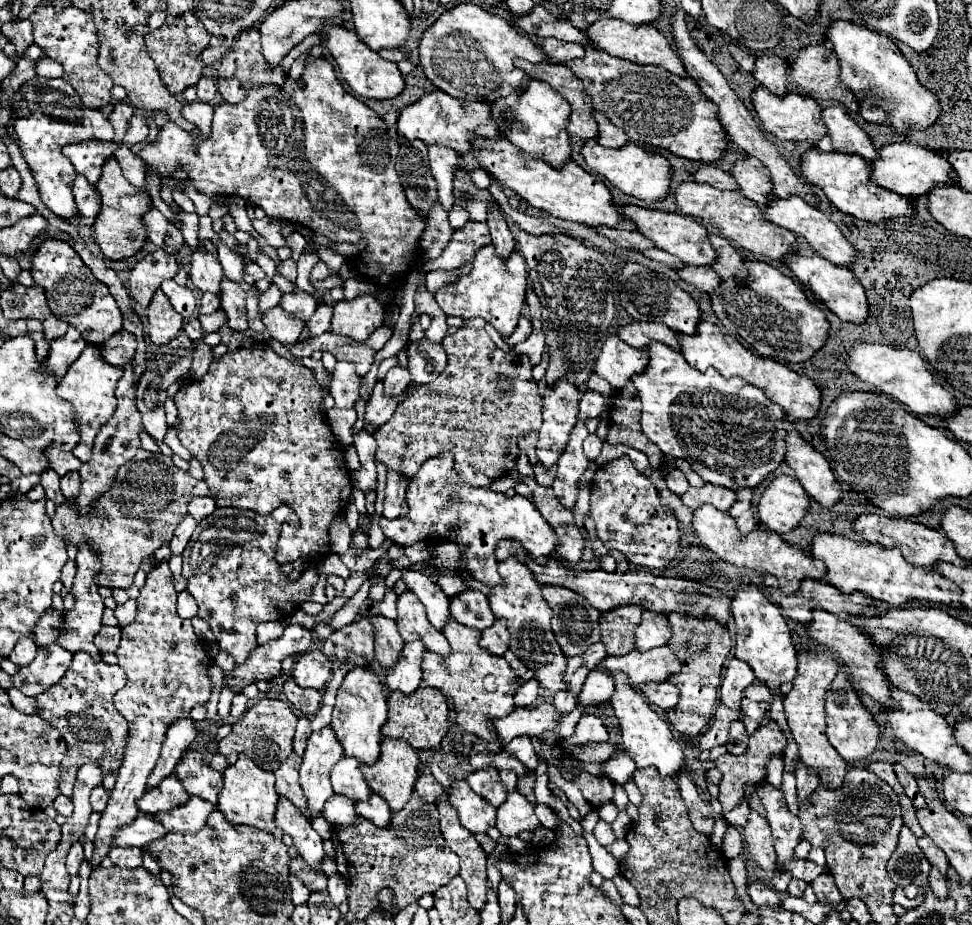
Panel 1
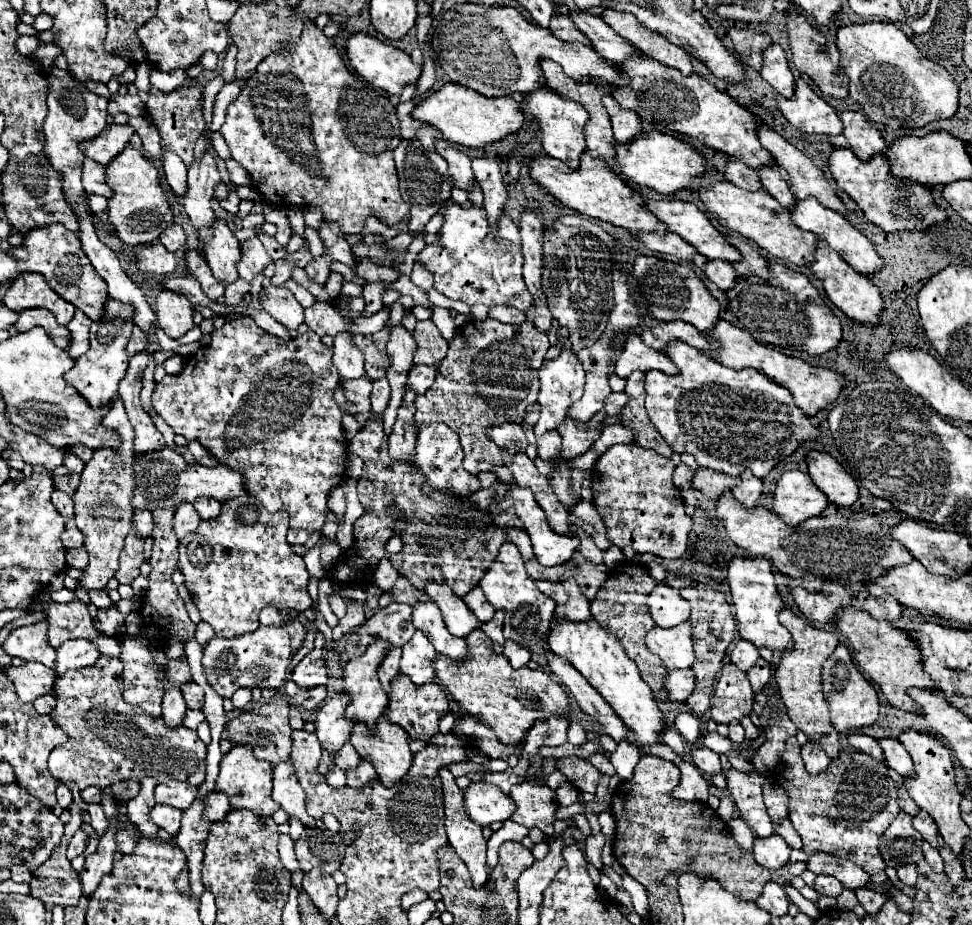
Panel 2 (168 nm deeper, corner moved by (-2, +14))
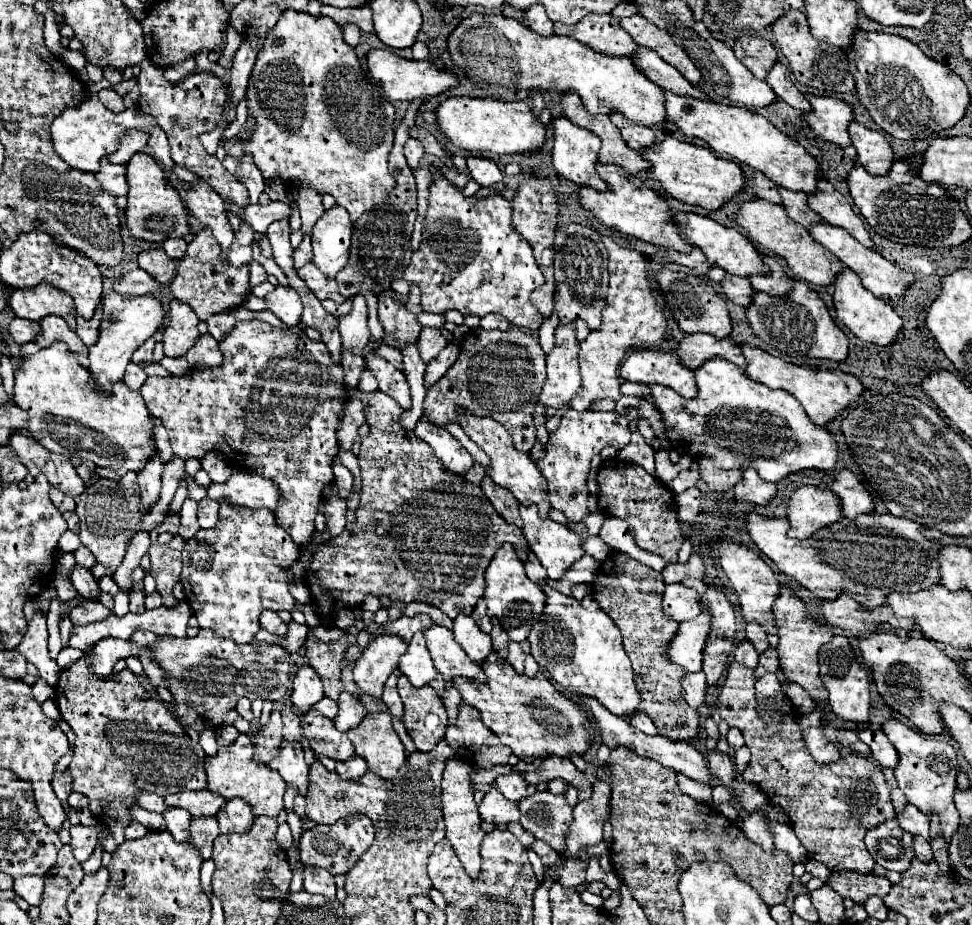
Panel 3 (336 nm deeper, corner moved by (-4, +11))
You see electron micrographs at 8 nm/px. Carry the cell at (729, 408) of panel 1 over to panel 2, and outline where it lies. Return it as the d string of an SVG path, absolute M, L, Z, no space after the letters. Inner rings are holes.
M669 341L665 355L677 365L679 373L645 373L645 409L671 449L691 453L699 467L733 477L751 469L755 477L765 477L801 441L819 435L811 419L793 403L791 393L763 373L755 369L735 371L683 341Z

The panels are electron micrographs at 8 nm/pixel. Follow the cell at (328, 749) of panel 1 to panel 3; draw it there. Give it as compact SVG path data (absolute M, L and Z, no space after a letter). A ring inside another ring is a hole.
M347 690L341 692L337 704L339 704L339 716L333 722L339 732L347 732L355 728L367 716L367 708L363 706L363 702Z

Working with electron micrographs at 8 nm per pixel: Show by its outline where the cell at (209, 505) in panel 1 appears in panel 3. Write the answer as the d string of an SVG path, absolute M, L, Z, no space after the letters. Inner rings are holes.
M209 498L201 500L199 502L199 512L197 512L201 528L213 528L217 524L217 512L219 512L217 500L209 500Z

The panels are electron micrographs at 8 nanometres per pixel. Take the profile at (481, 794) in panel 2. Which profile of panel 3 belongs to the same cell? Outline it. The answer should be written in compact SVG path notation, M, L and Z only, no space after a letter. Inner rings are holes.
M491 788L481 806L479 806L479 814L483 822L491 822L491 824L507 824L507 822L519 822L521 812L517 808L515 802L509 802L505 796L501 796L501 792L497 792L497 788Z

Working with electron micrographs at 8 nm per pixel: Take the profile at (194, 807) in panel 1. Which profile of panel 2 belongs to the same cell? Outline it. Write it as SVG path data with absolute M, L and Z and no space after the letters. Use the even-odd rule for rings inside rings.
M211 791L203 797L203 815L207 821L219 821L231 811L229 797L225 793Z

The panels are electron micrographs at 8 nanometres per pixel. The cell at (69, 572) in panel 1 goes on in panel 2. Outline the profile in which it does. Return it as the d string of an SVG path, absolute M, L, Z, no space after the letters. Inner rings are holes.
M83 547L81 549L69 549L67 551L67 565L83 571L87 567L87 551Z

